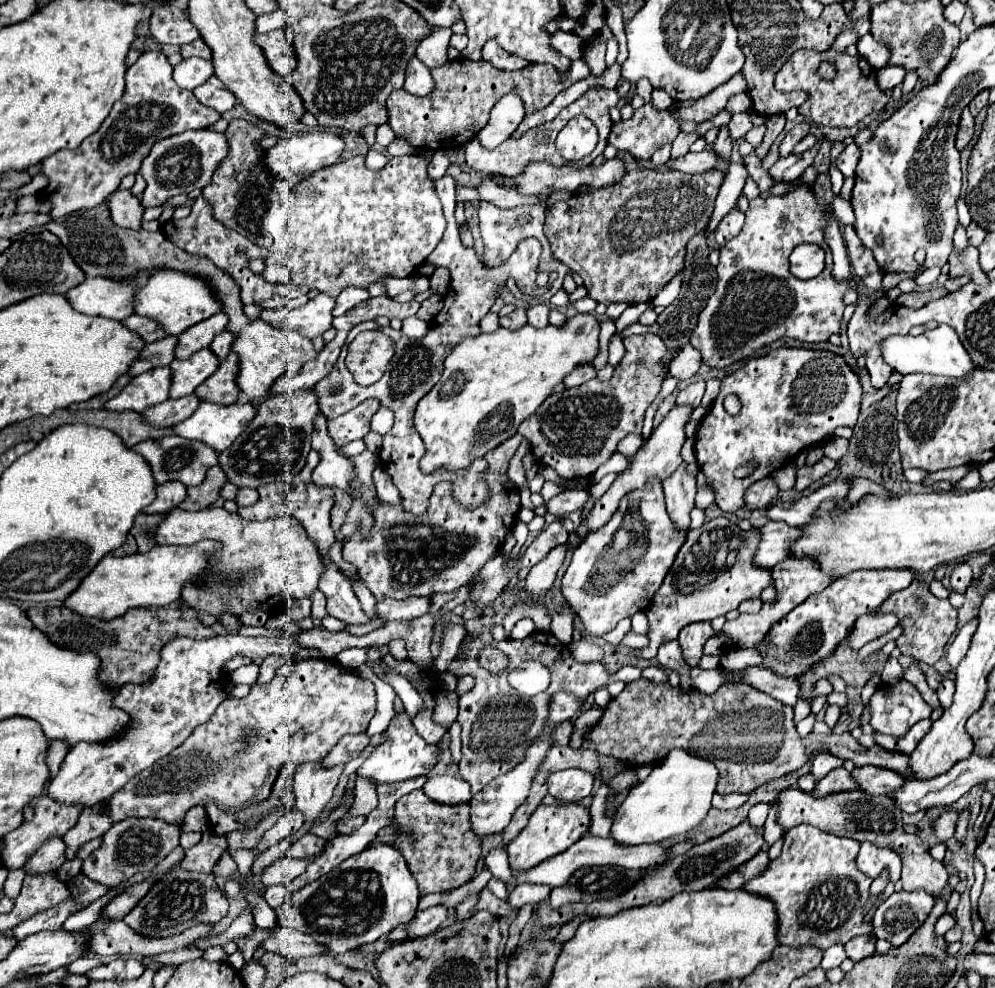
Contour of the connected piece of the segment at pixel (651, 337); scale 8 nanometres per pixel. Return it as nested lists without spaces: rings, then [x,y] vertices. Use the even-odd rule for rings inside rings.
[[[642,334],[624,338],[624,348],[626,354],[608,382],[588,380],[582,386],[550,394],[542,406],[522,422],[518,432],[530,442],[538,464],[554,468],[566,480],[586,480],[616,452],[616,444],[624,436],[642,432],[644,412],[660,392],[664,380],[658,378],[654,370],[658,370],[666,346],[662,346],[662,338],[656,334]]]

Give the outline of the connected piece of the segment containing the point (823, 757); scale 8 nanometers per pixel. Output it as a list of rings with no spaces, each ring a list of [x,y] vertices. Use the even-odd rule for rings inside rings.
[[[820,752],[812,758],[812,766],[810,766],[810,774],[816,778],[816,780],[822,780],[830,770],[834,768],[840,768],[842,766],[842,760],[840,758],[834,758],[830,756],[828,752]]]

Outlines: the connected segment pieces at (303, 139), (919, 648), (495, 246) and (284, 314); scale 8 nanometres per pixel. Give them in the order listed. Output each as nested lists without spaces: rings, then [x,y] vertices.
[[[304,132],[294,134],[288,140],[280,140],[272,148],[262,152],[262,162],[274,180],[294,180],[294,176],[310,176],[316,170],[332,166],[344,152],[344,140],[330,132]]]
[[[914,580],[906,590],[898,592],[898,594],[892,594],[884,602],[884,606],[880,606],[878,610],[894,612],[900,618],[900,624],[904,626],[904,634],[896,640],[898,650],[904,656],[910,656],[910,658],[914,658],[918,662],[924,662],[928,666],[934,666],[940,660],[950,636],[956,630],[956,610],[950,606],[948,600],[936,598],[928,590],[928,584],[920,582],[920,580]]]
[[[488,202],[486,206],[480,206],[478,214],[480,214],[480,234],[484,240],[482,264],[486,268],[504,264],[522,238],[538,238],[542,244],[542,252],[550,256],[550,246],[542,232],[542,224],[496,222],[496,206]]]
[[[318,294],[314,300],[308,300],[308,304],[300,308],[264,308],[260,312],[260,320],[270,324],[272,328],[298,332],[304,338],[314,338],[324,334],[332,326],[332,308],[334,298],[330,298],[328,294]]]

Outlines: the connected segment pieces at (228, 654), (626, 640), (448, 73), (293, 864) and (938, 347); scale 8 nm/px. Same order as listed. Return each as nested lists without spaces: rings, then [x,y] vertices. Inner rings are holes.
[[[224,634],[210,640],[174,638],[174,642],[166,644],[166,650],[162,650],[162,662],[158,664],[150,686],[124,684],[116,690],[114,706],[128,710],[132,716],[132,722],[122,738],[102,746],[86,746],[86,742],[80,742],[66,754],[58,776],[50,780],[48,796],[60,804],[80,804],[82,808],[92,808],[94,804],[110,798],[114,790],[120,790],[134,774],[150,768],[154,760],[178,748],[184,738],[190,736],[198,724],[204,724],[226,698],[222,690],[226,684],[222,666],[236,654],[254,658],[282,654],[292,660],[322,658],[318,648],[304,648],[294,638],[246,638],[240,634]]]
[[[630,630],[630,632],[622,638],[620,644],[626,646],[626,648],[642,648],[642,646],[646,644],[646,636],[640,636],[640,634],[636,634],[634,630]]]
[[[456,58],[454,62],[446,62],[432,70],[432,78],[436,80],[434,94],[426,98],[418,98],[406,94],[406,90],[394,90],[390,94],[386,107],[388,110],[388,123],[397,137],[406,139],[414,148],[420,150],[454,150],[456,146],[464,146],[474,138],[486,124],[492,106],[508,92],[516,92],[522,96],[526,114],[542,110],[558,96],[566,86],[572,82],[584,80],[590,74],[588,64],[580,58],[574,60],[570,66],[570,74],[566,74],[566,82],[558,82],[562,74],[554,74],[550,64],[528,64],[522,70],[498,70],[486,60],[466,60]]]
[[[280,858],[274,864],[270,864],[264,874],[262,874],[262,884],[272,886],[272,884],[290,884],[296,876],[300,876],[306,866],[312,862],[310,860],[292,860],[292,858]]]
[[[940,324],[934,330],[928,330],[922,336],[894,336],[894,338],[886,338],[886,342],[882,342],[882,354],[886,364],[892,366],[892,370],[902,372],[902,374],[910,374],[910,372],[926,372],[926,374],[936,374],[936,376],[950,376],[950,378],[968,378],[976,366],[972,362],[972,358],[968,356],[966,348],[962,346],[962,342],[958,340],[958,334],[946,326]]]

